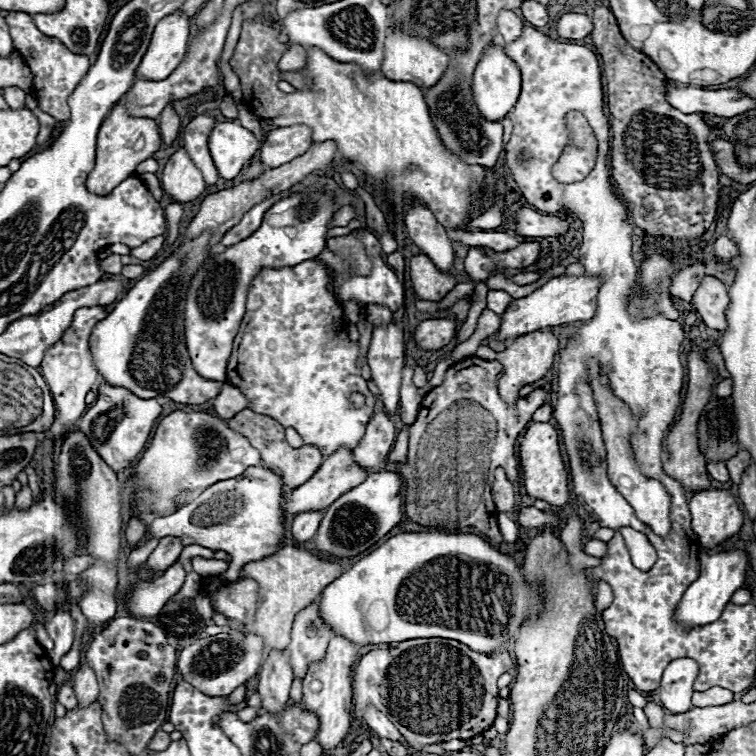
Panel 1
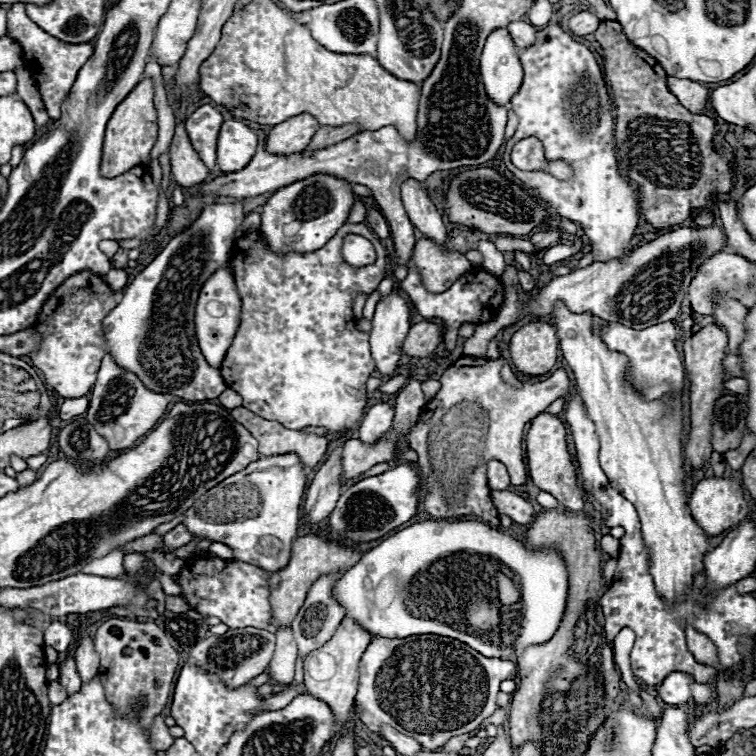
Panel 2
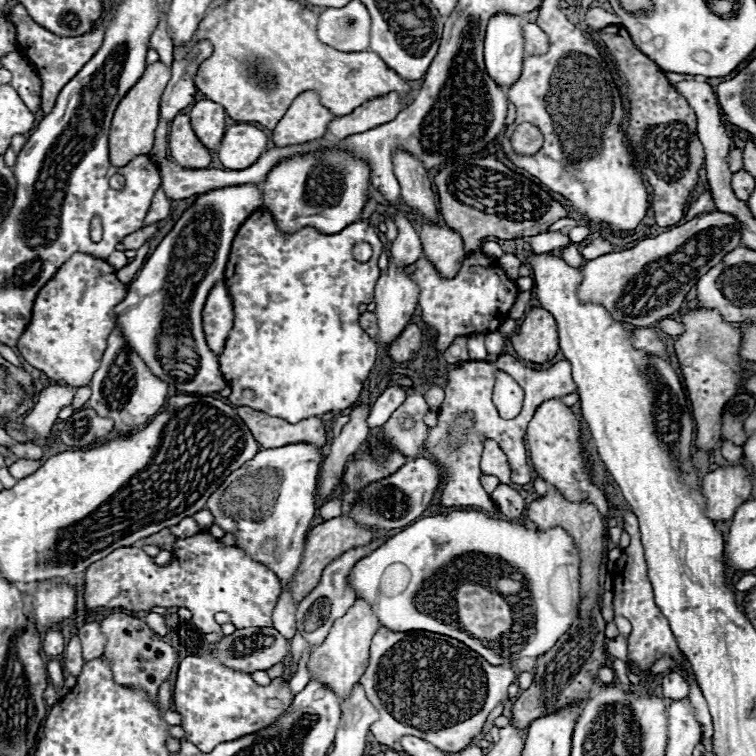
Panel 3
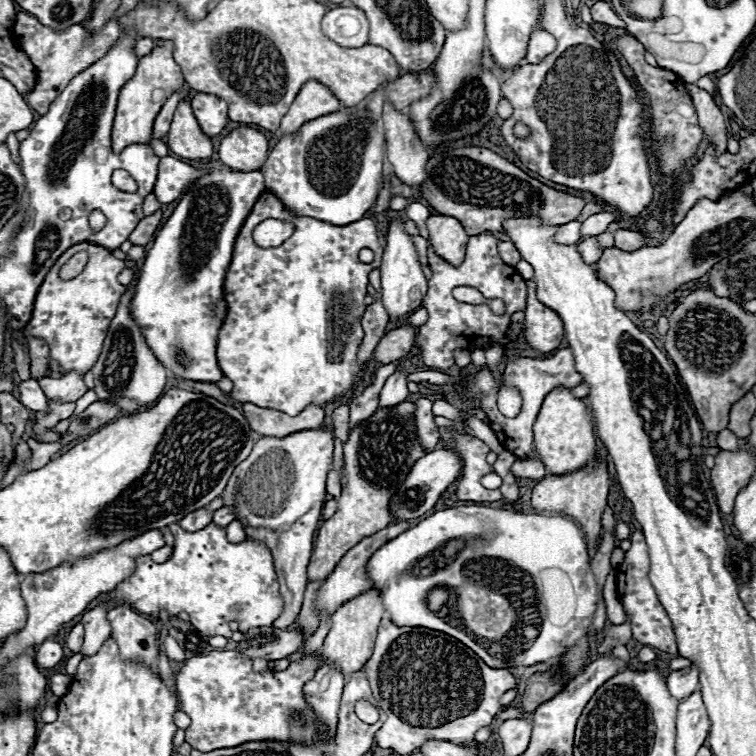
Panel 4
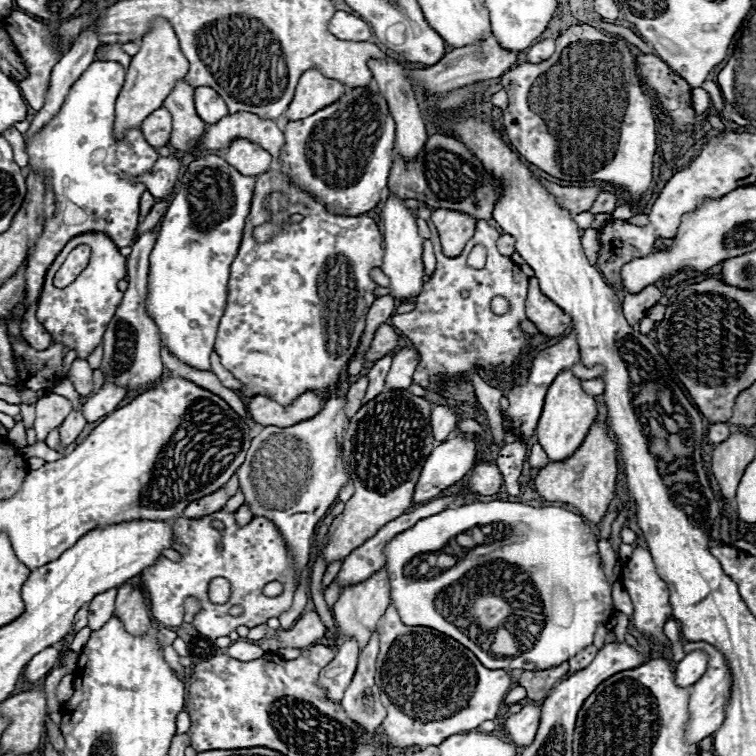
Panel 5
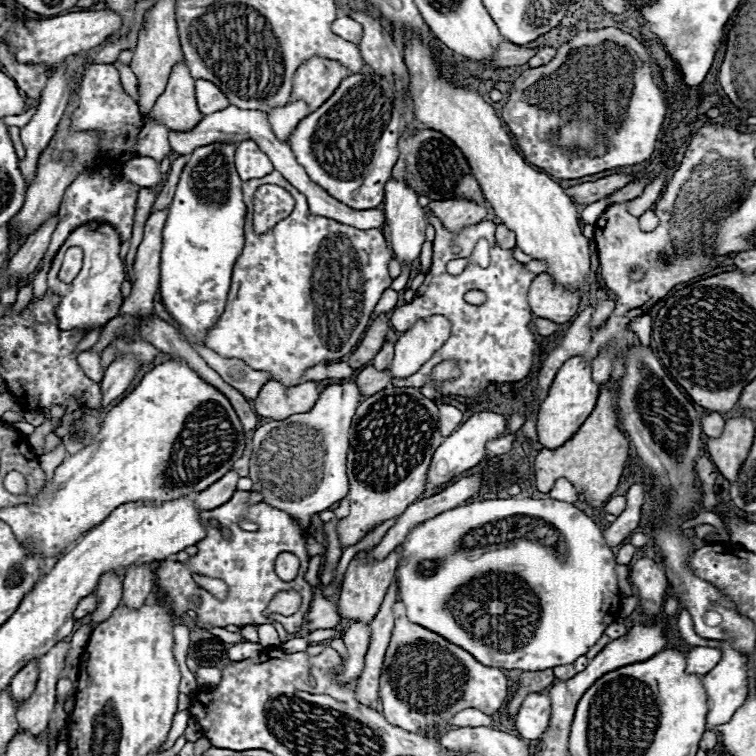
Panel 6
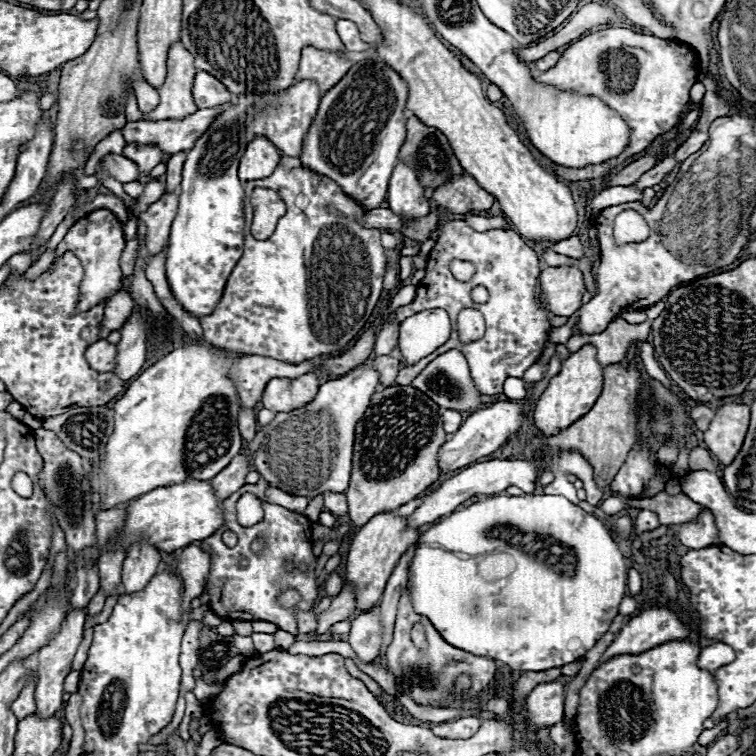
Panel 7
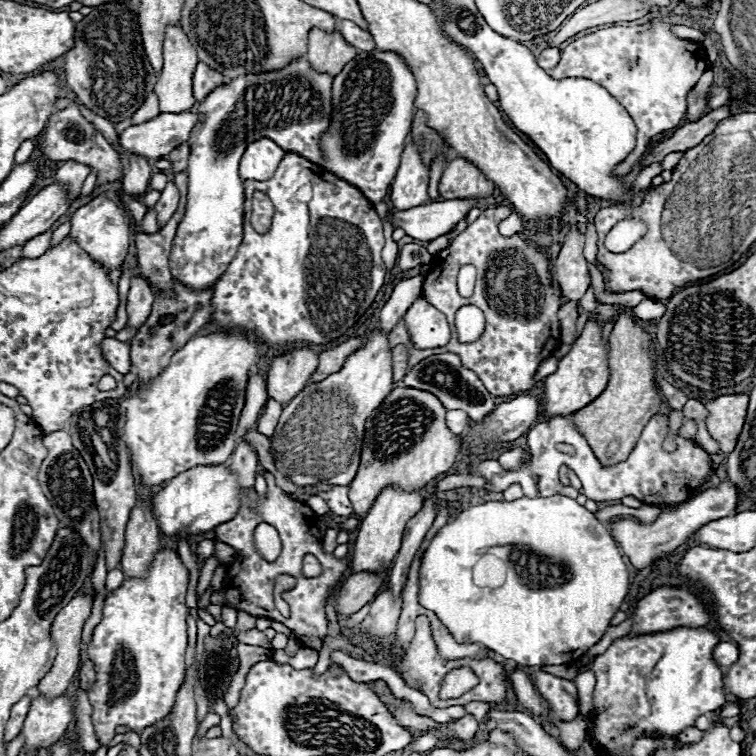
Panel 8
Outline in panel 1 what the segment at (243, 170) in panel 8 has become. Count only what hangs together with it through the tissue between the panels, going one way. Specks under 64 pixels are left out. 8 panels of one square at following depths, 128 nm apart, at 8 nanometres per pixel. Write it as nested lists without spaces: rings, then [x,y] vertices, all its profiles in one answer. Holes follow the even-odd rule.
[[[226,120],[218,122],[212,128],[208,138],[208,148],[220,178],[232,180],[260,148],[260,142],[238,120]]]

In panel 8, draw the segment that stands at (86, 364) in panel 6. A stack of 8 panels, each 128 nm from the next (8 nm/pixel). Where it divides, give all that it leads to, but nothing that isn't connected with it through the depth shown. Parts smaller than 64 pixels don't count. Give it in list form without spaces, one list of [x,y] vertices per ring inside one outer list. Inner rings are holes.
[[[104,338],[100,344],[104,360],[120,374],[130,372],[130,344],[128,342],[118,342],[114,338]]]

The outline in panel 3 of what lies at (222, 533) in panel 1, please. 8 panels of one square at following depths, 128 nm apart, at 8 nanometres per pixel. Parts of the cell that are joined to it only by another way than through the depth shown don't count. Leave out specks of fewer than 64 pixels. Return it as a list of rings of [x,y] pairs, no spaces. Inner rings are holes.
[[[288,444],[282,448],[260,450],[252,460],[244,462],[240,470],[234,470],[204,506],[214,514],[214,524],[236,538],[236,546],[240,550],[268,566],[280,578],[284,590],[274,608],[272,620],[274,628],[288,642],[296,634],[298,606],[292,602],[286,584],[292,580],[296,566],[300,564],[304,538],[314,518],[314,492],[322,460],[322,450],[310,444]]]

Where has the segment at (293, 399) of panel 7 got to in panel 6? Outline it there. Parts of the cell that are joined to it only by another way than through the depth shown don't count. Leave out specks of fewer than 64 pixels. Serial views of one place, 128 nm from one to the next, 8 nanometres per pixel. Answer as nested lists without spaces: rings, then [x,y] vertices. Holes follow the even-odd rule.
[[[270,380],[264,384],[258,398],[254,400],[254,410],[260,418],[284,420],[292,414],[302,414],[312,410],[318,398],[320,392],[316,388],[316,382],[302,382],[298,386],[286,388],[280,386],[280,382]]]

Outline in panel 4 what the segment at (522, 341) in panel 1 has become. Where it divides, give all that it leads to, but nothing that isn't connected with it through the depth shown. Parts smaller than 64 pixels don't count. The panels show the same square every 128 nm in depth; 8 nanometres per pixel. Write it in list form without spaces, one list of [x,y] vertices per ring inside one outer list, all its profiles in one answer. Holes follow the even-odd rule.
[[[528,280],[526,286],[528,286],[528,302],[526,302],[524,338],[528,346],[536,352],[542,354],[554,352],[564,338],[564,324],[560,322],[554,310],[548,310],[544,304],[536,300],[536,284]]]

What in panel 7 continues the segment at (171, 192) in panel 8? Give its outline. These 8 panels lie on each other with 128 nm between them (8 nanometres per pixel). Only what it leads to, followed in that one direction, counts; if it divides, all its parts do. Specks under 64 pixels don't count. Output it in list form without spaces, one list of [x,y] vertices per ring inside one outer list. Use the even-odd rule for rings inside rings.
[[[164,194],[158,202],[154,202],[146,212],[142,212],[140,220],[148,226],[146,232],[146,252],[148,256],[156,256],[168,242],[172,218],[176,216],[178,194]]]

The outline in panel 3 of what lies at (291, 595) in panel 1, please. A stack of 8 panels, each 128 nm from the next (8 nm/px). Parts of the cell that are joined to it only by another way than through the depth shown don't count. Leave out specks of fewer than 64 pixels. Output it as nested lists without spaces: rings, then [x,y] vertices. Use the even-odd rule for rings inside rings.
[[[338,516],[338,518],[332,518],[324,524],[318,524],[316,528],[312,528],[306,536],[306,542],[304,542],[304,552],[302,552],[302,562],[292,578],[292,582],[288,584],[288,590],[292,594],[292,600],[298,604],[302,602],[316,586],[316,582],[320,582],[320,574],[322,570],[334,562],[336,558],[340,558],[344,552],[348,550],[354,550],[354,548],[360,548],[360,546],[368,546],[374,538],[374,530],[368,530],[356,522],[352,522],[348,516]]]

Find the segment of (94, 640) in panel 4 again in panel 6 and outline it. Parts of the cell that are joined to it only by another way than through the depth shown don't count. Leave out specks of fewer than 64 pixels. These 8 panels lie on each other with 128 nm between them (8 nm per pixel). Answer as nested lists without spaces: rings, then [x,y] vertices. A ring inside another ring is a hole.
[[[104,574],[96,588],[98,608],[92,612],[92,622],[100,624],[108,620],[110,614],[120,606],[120,598],[122,598],[122,580],[112,574]]]

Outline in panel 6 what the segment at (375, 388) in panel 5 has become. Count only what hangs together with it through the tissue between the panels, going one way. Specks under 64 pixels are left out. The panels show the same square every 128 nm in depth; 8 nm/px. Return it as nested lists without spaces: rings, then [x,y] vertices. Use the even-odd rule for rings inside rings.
[[[384,342],[382,350],[376,354],[376,358],[370,362],[376,370],[386,370],[392,362],[392,354],[394,354],[394,344],[392,342]]]

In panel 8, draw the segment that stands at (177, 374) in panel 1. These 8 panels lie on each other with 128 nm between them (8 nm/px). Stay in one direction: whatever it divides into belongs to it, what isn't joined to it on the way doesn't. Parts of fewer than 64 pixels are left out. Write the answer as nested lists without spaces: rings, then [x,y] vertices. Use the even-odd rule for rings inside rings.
[[[298,58],[288,64],[280,72],[264,72],[250,74],[244,78],[236,78],[220,90],[214,90],[200,104],[200,122],[190,132],[190,158],[188,158],[188,196],[186,196],[186,214],[178,224],[172,254],[170,254],[170,270],[172,276],[188,286],[194,292],[208,290],[216,284],[216,280],[226,272],[228,264],[236,256],[236,248],[242,242],[242,216],[244,216],[244,184],[238,176],[238,162],[250,142],[260,138],[274,140],[284,152],[300,154],[314,164],[322,162],[320,154],[320,134],[328,128],[332,116],[332,78],[328,74],[314,72],[308,66],[308,60]]]

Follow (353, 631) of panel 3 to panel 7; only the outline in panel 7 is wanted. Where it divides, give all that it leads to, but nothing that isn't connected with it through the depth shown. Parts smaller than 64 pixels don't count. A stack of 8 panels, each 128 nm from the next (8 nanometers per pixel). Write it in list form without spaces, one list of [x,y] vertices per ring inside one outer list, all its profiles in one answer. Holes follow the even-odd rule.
[[[394,512],[376,514],[370,522],[366,522],[354,536],[346,560],[346,580],[354,586],[356,596],[356,610],[368,612],[374,608],[384,592],[384,586],[396,568],[400,556],[418,540],[420,532],[406,528],[406,518],[394,516]]]

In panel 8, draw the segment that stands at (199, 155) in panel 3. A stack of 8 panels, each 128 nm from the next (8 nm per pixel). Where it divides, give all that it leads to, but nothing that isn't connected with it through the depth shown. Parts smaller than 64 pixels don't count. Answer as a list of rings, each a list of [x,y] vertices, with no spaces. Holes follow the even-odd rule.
[[[168,26],[166,38],[164,38],[164,68],[154,86],[154,92],[160,98],[160,112],[180,114],[184,110],[190,110],[196,104],[196,100],[192,96],[192,74],[196,70],[196,64],[198,64],[196,50],[188,42],[188,36],[182,32],[180,26]]]

